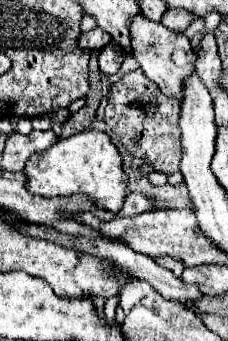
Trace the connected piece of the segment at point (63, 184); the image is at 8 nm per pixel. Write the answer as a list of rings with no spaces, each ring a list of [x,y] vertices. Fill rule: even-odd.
[[[84,130],[68,138],[60,138],[48,150],[30,156],[24,174],[28,176],[28,188],[34,194],[54,198],[80,192],[94,198],[100,208],[110,212],[118,212],[128,196],[128,174],[124,172],[122,156],[112,138],[100,130]]]

